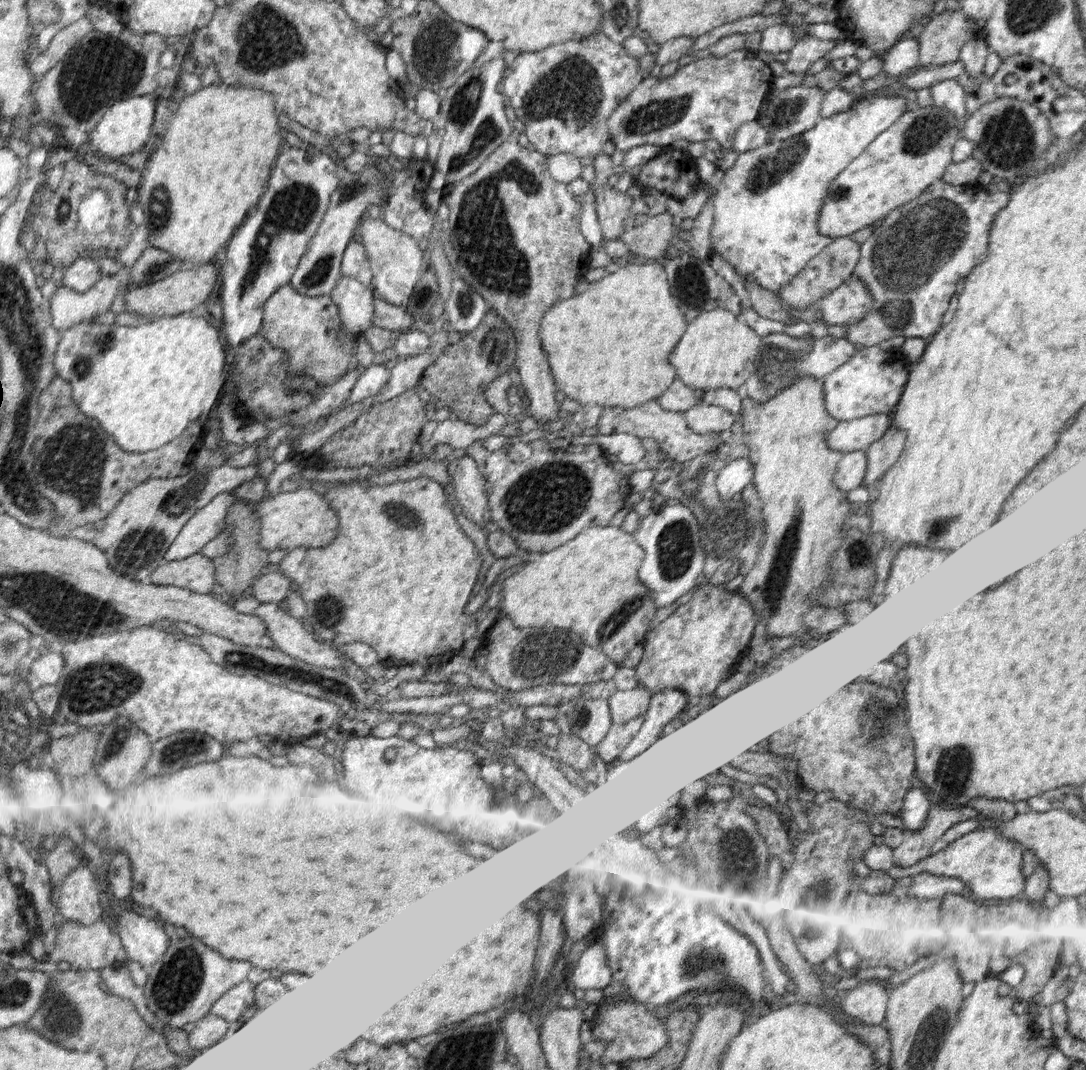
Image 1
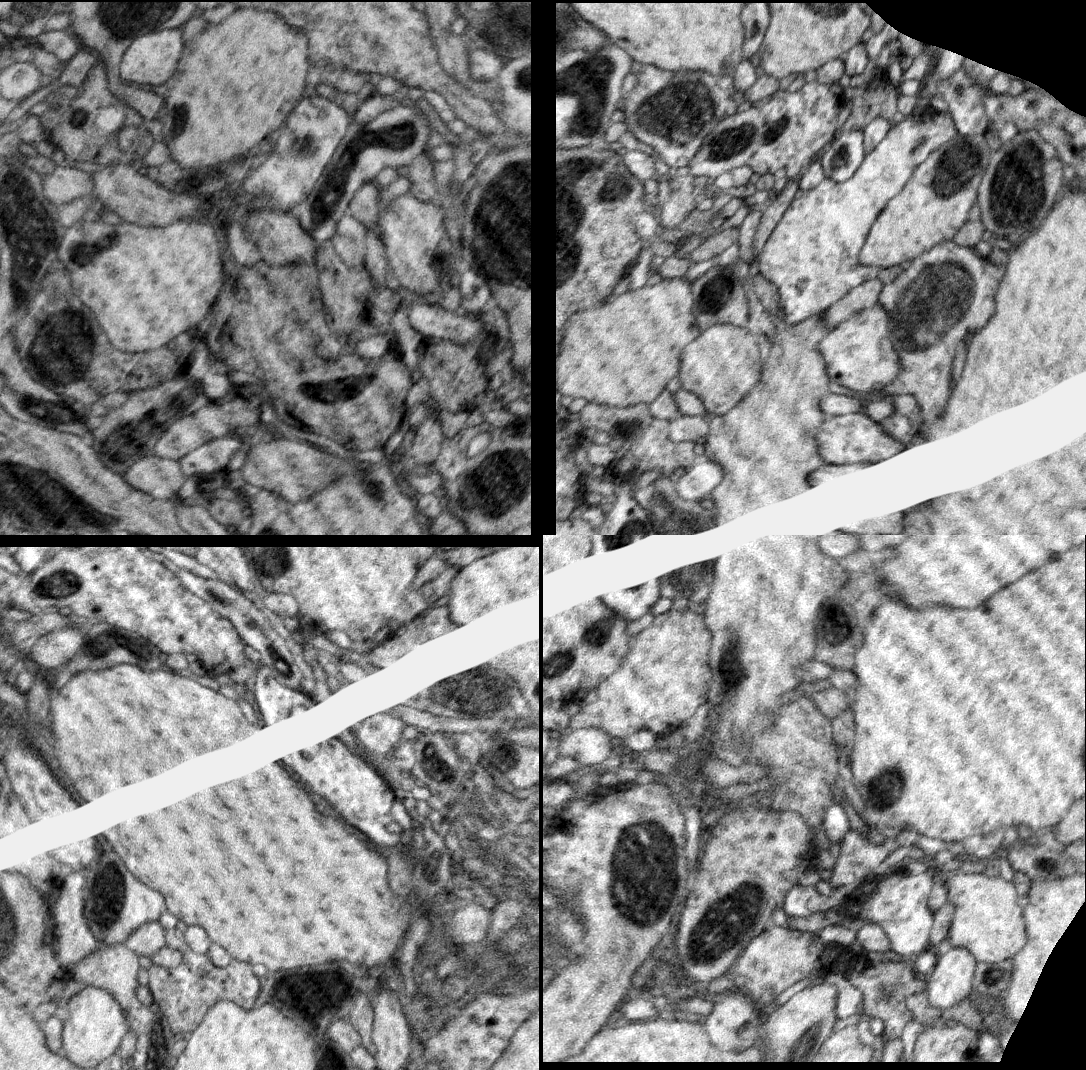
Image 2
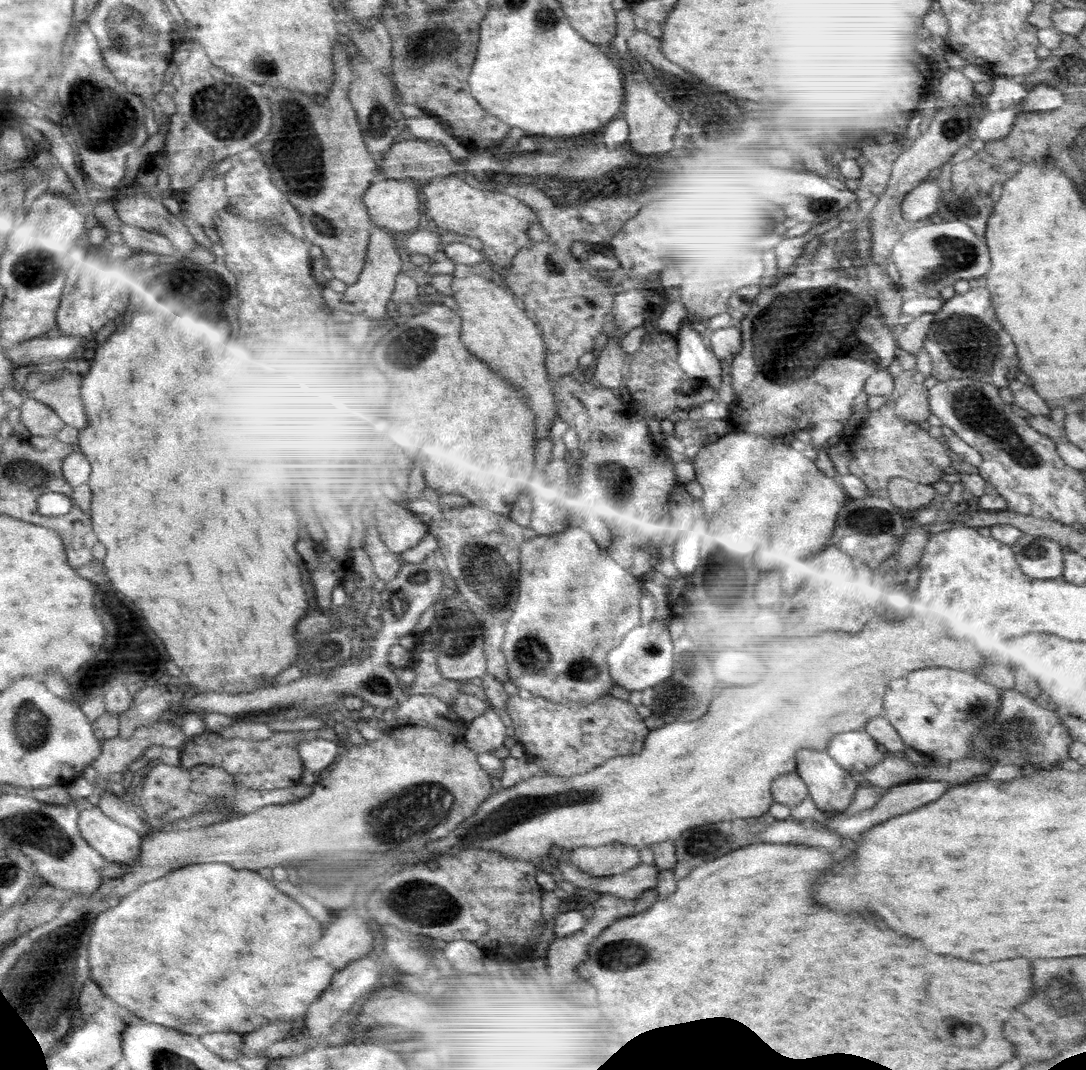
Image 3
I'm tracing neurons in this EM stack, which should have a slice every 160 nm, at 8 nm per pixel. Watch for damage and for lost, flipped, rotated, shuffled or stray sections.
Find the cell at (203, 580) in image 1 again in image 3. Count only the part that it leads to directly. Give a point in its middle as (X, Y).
(393, 205)

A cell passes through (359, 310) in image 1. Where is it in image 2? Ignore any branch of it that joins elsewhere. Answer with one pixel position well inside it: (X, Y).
(349, 242)

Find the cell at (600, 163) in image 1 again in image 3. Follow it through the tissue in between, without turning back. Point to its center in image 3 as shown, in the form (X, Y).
(911, 406)

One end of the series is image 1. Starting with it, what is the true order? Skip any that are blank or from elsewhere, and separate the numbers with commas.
1, 2, 3

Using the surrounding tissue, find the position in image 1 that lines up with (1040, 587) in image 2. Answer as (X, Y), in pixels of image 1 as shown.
(1046, 469)

